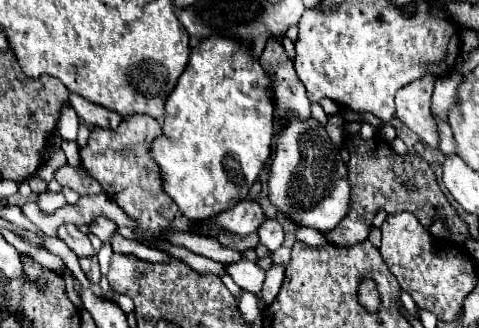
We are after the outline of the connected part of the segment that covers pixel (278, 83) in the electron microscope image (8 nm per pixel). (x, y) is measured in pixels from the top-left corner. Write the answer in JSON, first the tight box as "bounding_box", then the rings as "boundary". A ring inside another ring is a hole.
{"bounding_box":[259,40,311,118],"boundary":[[[267,40],[267,48],[263,50],[259,62],[273,80],[273,98],[277,102],[277,114],[281,118],[289,112],[297,112],[299,118],[311,116],[311,104],[305,94],[303,82],[297,78],[293,62],[285,54],[281,40]]]}

